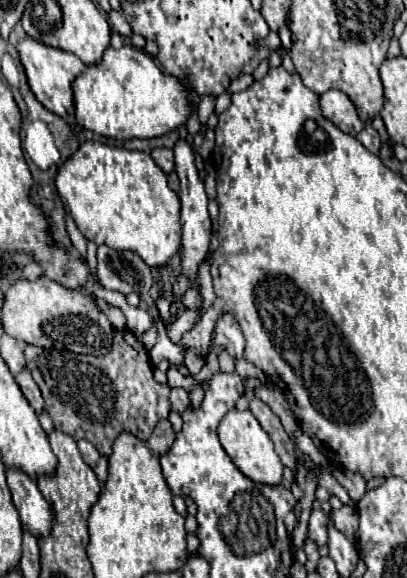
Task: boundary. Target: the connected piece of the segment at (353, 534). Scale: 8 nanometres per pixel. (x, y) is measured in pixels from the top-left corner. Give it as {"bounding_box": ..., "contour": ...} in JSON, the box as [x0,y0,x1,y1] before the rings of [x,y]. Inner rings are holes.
{"bounding_box":[330,505,358,543],"contour":[[[344,505],[340,511],[332,511],[330,519],[340,533],[344,533],[352,543],[356,543],[356,539],[358,539],[358,511],[356,511],[356,507]]]}

